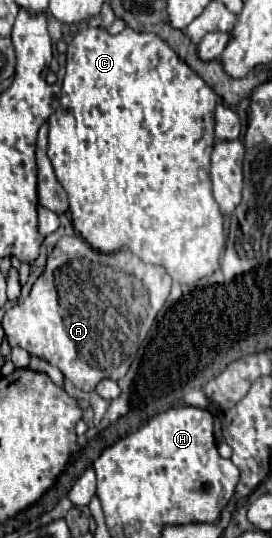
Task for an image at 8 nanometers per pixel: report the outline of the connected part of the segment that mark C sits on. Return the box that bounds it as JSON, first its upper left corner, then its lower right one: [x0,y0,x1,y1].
[49,27,225,283]

